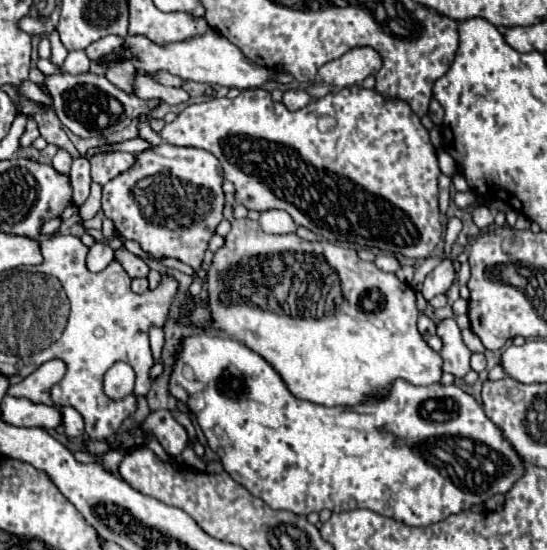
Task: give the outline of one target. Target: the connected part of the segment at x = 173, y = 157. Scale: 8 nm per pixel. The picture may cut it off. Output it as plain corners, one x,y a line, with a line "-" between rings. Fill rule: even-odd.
161,143
139,153
135,165
129,171
117,175
103,186
101,209
115,223
115,229
123,239
141,243
141,247
153,257
175,257
191,265
194,273
197,273
201,269
207,243
223,219
223,181
223,167
213,153
197,147
175,147

